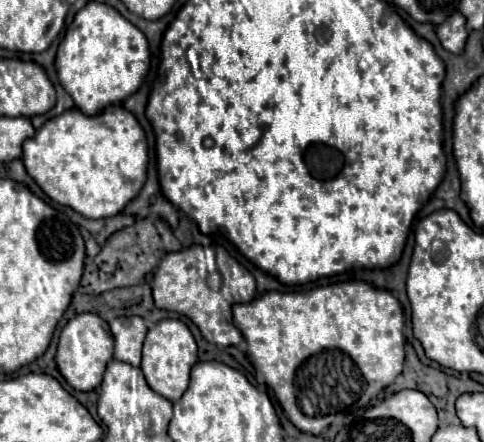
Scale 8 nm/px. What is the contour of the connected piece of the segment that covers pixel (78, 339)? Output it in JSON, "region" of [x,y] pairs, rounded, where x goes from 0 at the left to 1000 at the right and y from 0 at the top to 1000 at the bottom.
{"region":[[[167,708],[151,717],[122,758],[118,781],[118,830],[134,862],[159,880],[159,885],[188,885],[196,880],[217,844],[221,821],[233,812],[233,762],[225,749],[225,735],[196,708]]]}

